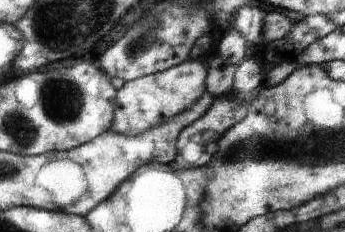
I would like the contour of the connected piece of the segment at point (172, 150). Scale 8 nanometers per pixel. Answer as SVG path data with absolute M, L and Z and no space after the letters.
M206 92L198 103L189 111L183 112L182 115L175 116L173 120L167 120L165 124L161 124L157 128L151 128L149 132L141 134L141 136L125 136L123 133L113 132L110 129L102 132L97 139L93 139L90 143L82 144L76 149L59 151L59 158L71 158L77 160L77 164L83 168L83 176L89 178L89 194L83 194L69 210L73 215L87 216L99 204L110 199L115 191L122 186L126 180L138 171L138 168L153 162L166 162L172 165L178 158L180 149L178 148L178 136L186 126L194 123L195 120L205 115L210 107L214 104L215 97Z

